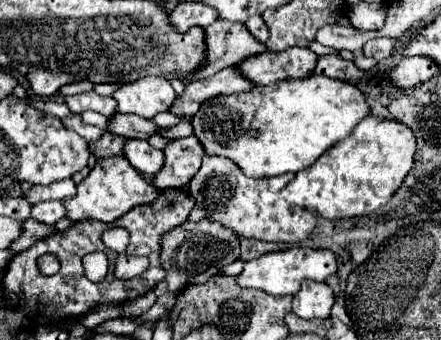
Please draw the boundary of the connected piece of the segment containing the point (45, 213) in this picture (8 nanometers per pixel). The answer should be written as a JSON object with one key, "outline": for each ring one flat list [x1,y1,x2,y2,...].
{"outline":[[38,202,32,206,32,218,44,224,56,224,60,218,66,216,62,202]]}

